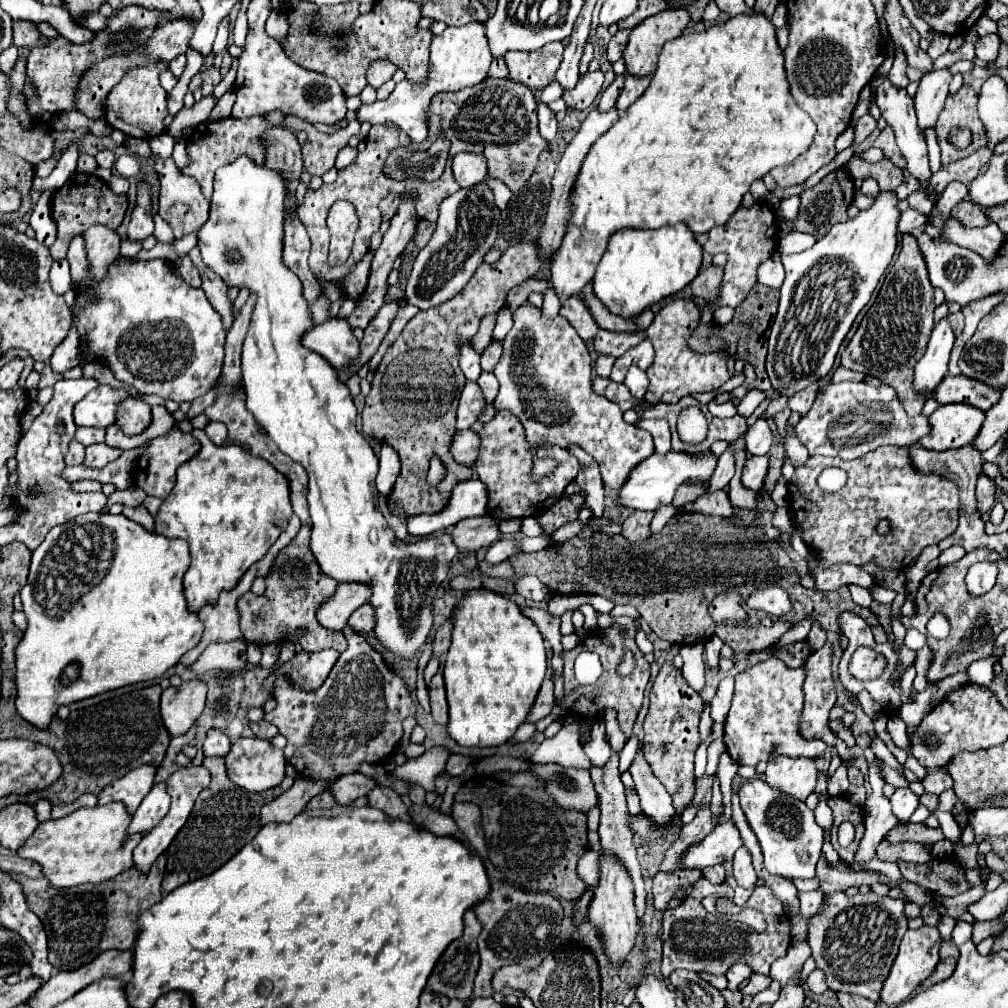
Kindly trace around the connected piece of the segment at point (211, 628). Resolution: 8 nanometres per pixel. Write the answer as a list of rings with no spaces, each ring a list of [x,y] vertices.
[[[291,515],[291,521],[289,521],[287,529],[279,535],[279,539],[275,541],[275,545],[267,551],[267,557],[263,557],[261,561],[257,561],[257,565],[251,565],[251,569],[249,569],[249,571],[241,577],[241,581],[237,583],[237,587],[235,587],[233,591],[225,591],[225,593],[221,593],[221,597],[219,597],[219,601],[217,601],[215,605],[205,605],[205,607],[199,611],[199,619],[201,619],[201,621],[203,621],[203,625],[205,625],[203,635],[201,635],[201,641],[199,641],[199,645],[195,645],[191,651],[187,651],[187,653],[181,657],[181,661],[179,661],[179,663],[183,663],[183,665],[193,665],[193,663],[197,661],[197,657],[201,655],[201,651],[203,651],[207,645],[211,645],[211,643],[243,641],[243,633],[241,633],[241,629],[239,629],[239,611],[237,611],[237,601],[239,601],[239,597],[241,597],[243,593],[247,593],[247,591],[251,589],[251,585],[253,585],[255,577],[267,577],[267,573],[271,573],[271,561],[275,559],[275,553],[279,553],[285,545],[289,545],[289,541],[297,535],[299,527],[301,527],[299,517]]]

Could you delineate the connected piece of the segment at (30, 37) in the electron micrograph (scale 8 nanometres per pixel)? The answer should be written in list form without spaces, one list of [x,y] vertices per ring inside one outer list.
[[[13,21],[13,43],[17,47],[43,47],[47,45],[47,39],[37,31],[37,27],[29,21]]]

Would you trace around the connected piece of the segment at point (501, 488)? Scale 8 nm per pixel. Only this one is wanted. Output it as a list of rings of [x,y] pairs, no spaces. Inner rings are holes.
[[[499,411],[489,423],[485,423],[485,427],[477,435],[481,437],[481,447],[479,457],[475,461],[475,471],[489,493],[487,515],[499,521],[515,517],[537,517],[545,513],[545,509],[549,509],[553,503],[561,499],[565,487],[579,473],[579,461],[567,449],[559,449],[559,445],[535,445],[535,453],[539,457],[555,457],[559,465],[553,475],[533,483],[529,477],[533,467],[531,445],[527,445],[521,421],[511,411]]]

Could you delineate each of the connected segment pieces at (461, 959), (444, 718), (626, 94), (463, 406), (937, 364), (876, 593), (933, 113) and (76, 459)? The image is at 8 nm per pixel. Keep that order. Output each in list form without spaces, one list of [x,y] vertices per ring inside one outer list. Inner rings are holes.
[[[467,909],[467,913],[463,915],[463,935],[455,941],[451,941],[451,945],[443,951],[443,955],[439,957],[429,981],[427,981],[427,991],[437,993],[437,995],[445,995],[447,999],[459,999],[463,1003],[467,1003],[471,999],[473,993],[473,981],[475,981],[475,973],[479,969],[479,951],[477,951],[477,937],[481,933],[481,925],[473,913],[473,909]]]
[[[441,669],[433,675],[433,679],[431,679],[431,683],[429,683],[429,700],[433,719],[437,724],[446,726],[449,719],[449,709]]]
[[[625,75],[625,87],[623,87],[623,91],[617,99],[617,105],[615,105],[619,115],[623,115],[627,111],[627,107],[643,95],[643,91],[649,87],[649,81],[651,81],[651,75],[639,77],[639,79],[633,77],[633,75]]]
[[[467,383],[463,393],[461,393],[461,399],[459,399],[459,405],[457,405],[457,429],[469,429],[477,417],[481,415],[481,409],[483,409],[483,395],[481,395],[481,389],[477,383]]]
[[[947,319],[939,321],[931,333],[931,341],[925,355],[915,365],[915,375],[913,375],[915,393],[923,393],[923,395],[933,393],[935,387],[941,383],[941,379],[947,375],[953,341],[955,335],[951,331],[949,321]]]
[[[877,584],[870,590],[870,593],[874,600],[884,604],[891,604],[896,597],[895,591],[883,588]]]
[[[949,69],[931,71],[919,81],[919,87],[915,93],[915,113],[919,121],[919,131],[923,135],[927,129],[935,129],[937,117],[943,111],[945,99],[949,95],[949,89],[947,89],[949,81],[951,81]]]
[[[73,439],[71,445],[69,445],[69,451],[65,455],[65,465],[81,465],[83,457],[85,457],[85,447],[79,445],[79,441]]]

